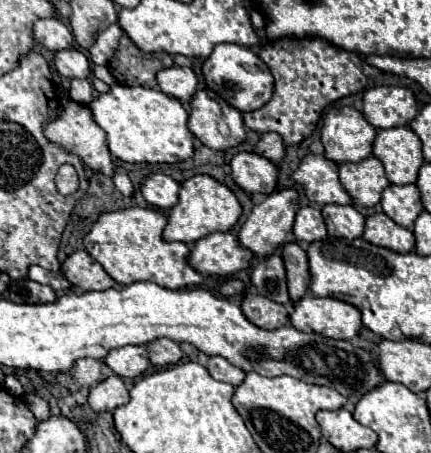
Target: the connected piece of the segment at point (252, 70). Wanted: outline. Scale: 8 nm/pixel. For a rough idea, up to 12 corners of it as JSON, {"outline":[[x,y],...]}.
{"outline":[[217,44],[205,84],[239,112],[273,94],[267,64],[245,46]]}

